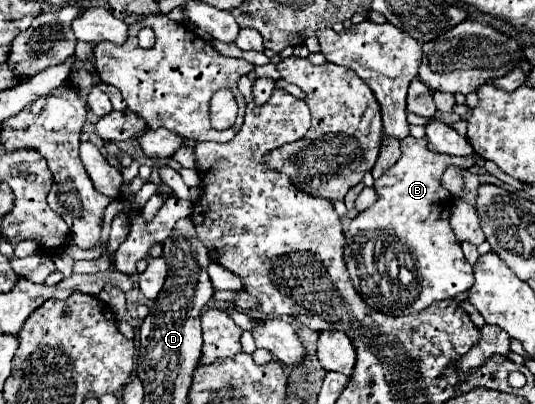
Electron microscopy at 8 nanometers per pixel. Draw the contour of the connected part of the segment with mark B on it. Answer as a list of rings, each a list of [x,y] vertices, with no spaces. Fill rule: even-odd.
[[[408,135],[402,141],[402,155],[398,163],[390,167],[380,179],[374,181],[378,201],[370,209],[362,211],[356,219],[352,219],[350,229],[346,231],[346,247],[344,247],[346,267],[356,291],[364,297],[364,301],[370,307],[394,317],[410,315],[410,313],[420,313],[434,301],[456,297],[458,293],[468,291],[472,287],[474,283],[472,265],[466,261],[460,243],[450,227],[450,209],[454,197],[442,187],[440,179],[448,167],[468,169],[478,158],[476,153],[465,158],[434,153],[426,147],[426,137],[414,139]]]

